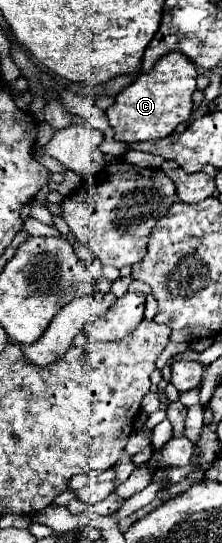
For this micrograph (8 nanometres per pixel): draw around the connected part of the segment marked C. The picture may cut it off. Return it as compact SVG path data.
M171 51L163 55L149 73L141 73L133 85L121 91L115 97L115 103L105 111L109 125L115 131L117 141L137 143L137 141L153 141L165 139L171 131L189 119L193 111L193 93L195 93L197 69L187 59L187 55L179 51Z

